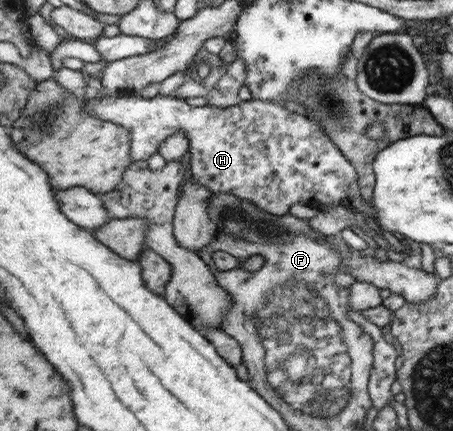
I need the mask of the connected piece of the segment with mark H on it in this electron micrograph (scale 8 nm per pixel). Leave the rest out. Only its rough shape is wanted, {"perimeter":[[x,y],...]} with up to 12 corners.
{"perimeter":[[105,95],[131,162],[177,131],[191,176],[281,215],[357,179],[318,123],[269,101]]}

